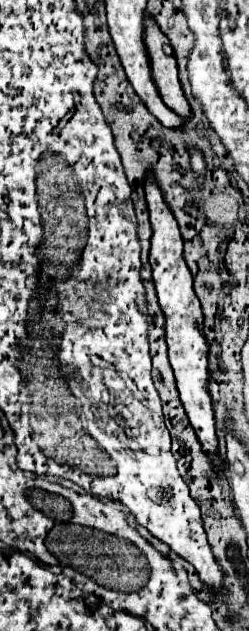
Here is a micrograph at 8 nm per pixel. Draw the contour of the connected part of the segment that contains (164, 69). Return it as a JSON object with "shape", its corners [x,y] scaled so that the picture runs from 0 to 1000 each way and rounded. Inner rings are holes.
{"shape":[[[586,25],[578,32],[578,70],[602,92],[610,124],[618,133],[675,171],[691,171],[715,184],[763,184],[763,168],[739,155],[723,127],[715,127],[715,108],[707,92],[691,86],[691,73],[675,60],[635,44],[627,32]]]}

